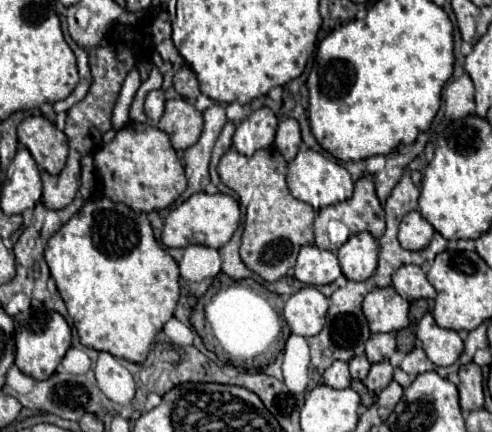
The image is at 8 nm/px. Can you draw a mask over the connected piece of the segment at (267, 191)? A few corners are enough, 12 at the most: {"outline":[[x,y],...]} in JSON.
{"outline":[[274,146],[230,148],[220,180],[246,204],[244,264],[266,282],[314,244],[310,204]]}

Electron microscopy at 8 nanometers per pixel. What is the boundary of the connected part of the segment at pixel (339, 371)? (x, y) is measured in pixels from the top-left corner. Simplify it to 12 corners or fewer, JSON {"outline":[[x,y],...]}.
{"outline":[[336,360],[324,372],[324,384],[348,388],[348,362]]}

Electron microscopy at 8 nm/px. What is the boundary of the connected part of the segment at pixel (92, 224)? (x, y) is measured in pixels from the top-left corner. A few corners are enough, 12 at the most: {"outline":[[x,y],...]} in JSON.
{"outline":[[100,198],[46,244],[84,346],[142,364],[180,298],[148,216]]}

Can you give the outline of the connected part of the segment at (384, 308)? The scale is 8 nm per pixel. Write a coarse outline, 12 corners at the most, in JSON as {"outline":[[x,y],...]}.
{"outline":[[392,286],[362,302],[372,332],[398,332],[408,300]]}

